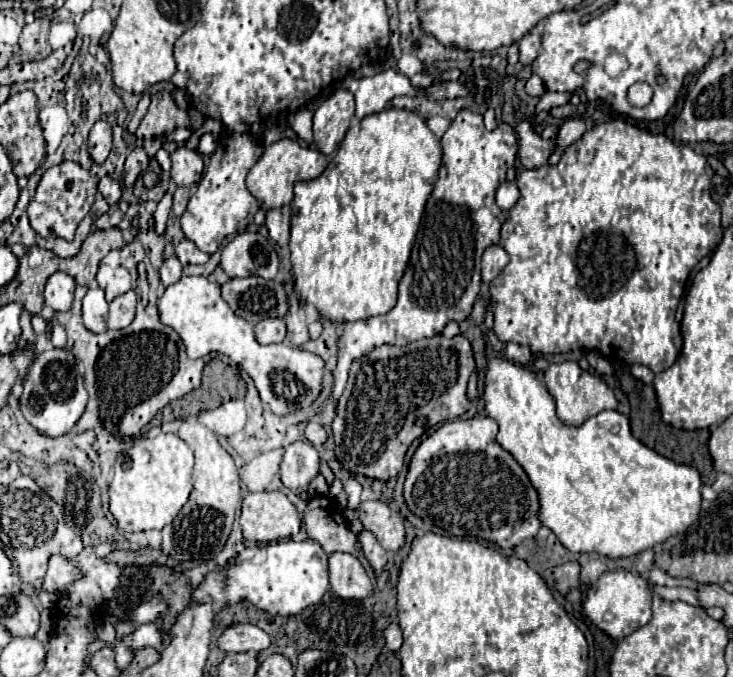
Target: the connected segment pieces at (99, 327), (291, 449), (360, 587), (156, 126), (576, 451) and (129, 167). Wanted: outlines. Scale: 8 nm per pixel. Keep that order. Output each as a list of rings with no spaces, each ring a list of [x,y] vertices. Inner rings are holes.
[[[95,282],[89,284],[89,292],[83,298],[83,324],[97,334],[107,330],[107,300],[105,292]]]
[[[299,440],[285,448],[281,462],[281,480],[291,490],[307,490],[309,482],[319,474],[319,454],[307,442]]]
[[[353,554],[329,556],[329,580],[333,592],[345,600],[363,600],[373,592],[371,578],[367,576],[359,558]]]
[[[159,92],[151,96],[151,106],[141,120],[135,136],[139,139],[152,139],[175,128],[189,127],[189,124],[187,111],[177,107],[169,92]]]
[[[491,356],[483,378],[485,412],[499,424],[497,442],[513,454],[527,472],[541,500],[541,524],[551,528],[559,542],[571,552],[597,552],[609,558],[639,554],[653,548],[695,522],[701,508],[701,478],[693,466],[675,464],[641,444],[629,428],[629,418],[617,410],[603,410],[581,426],[569,426],[555,414],[555,398],[533,370],[507,358]]]
[[[139,146],[135,150],[131,150],[131,154],[127,156],[127,162],[125,162],[125,174],[123,174],[123,184],[127,188],[133,188],[135,180],[147,170],[149,166],[149,156],[147,152]]]

